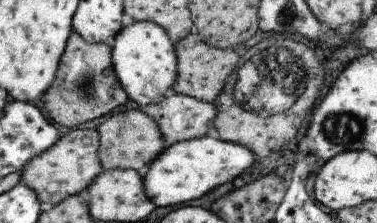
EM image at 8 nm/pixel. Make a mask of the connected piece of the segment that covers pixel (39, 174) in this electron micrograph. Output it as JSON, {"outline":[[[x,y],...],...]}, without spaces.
{"outline":[[[73,129],[59,137],[47,150],[30,158],[20,168],[20,182],[36,194],[41,204],[49,202],[54,205],[72,194],[83,194],[86,186],[103,170],[96,155],[97,147],[96,129]]]}

